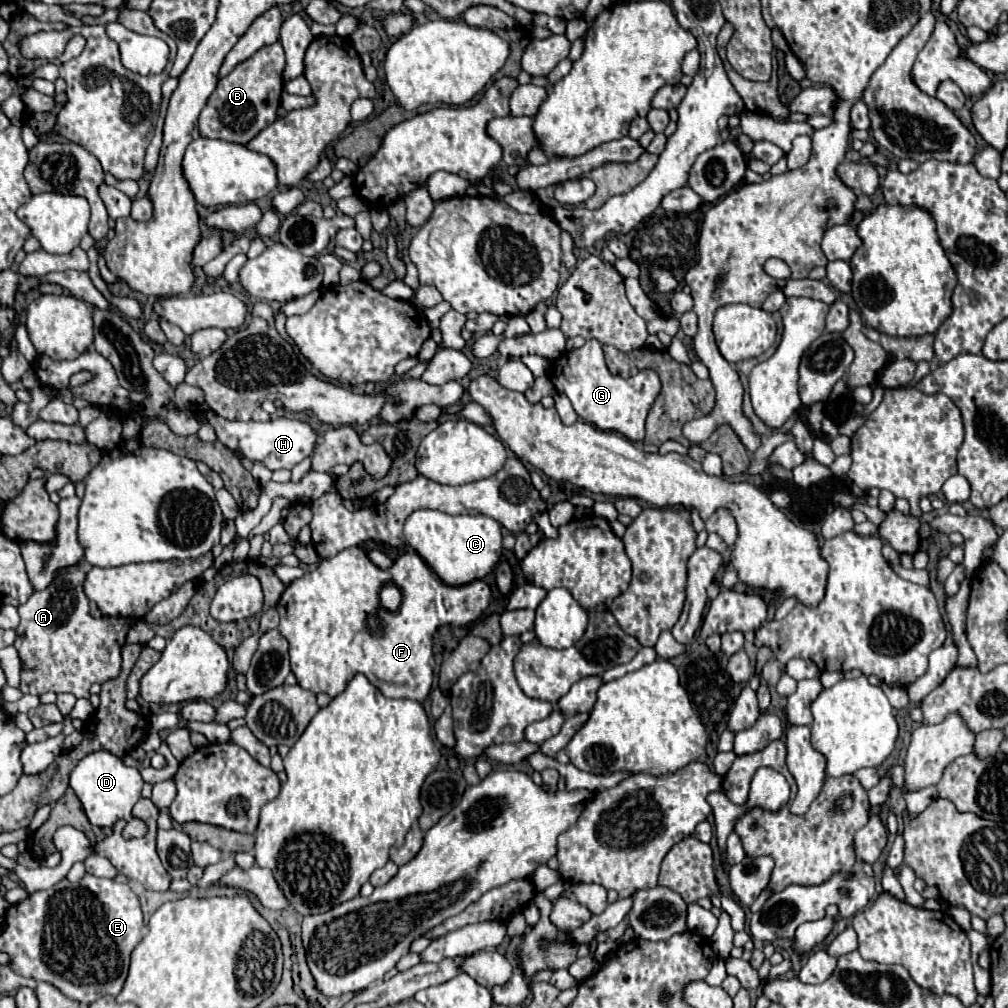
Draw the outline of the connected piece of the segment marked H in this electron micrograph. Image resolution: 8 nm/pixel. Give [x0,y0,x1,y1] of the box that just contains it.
[195,411,317,471]

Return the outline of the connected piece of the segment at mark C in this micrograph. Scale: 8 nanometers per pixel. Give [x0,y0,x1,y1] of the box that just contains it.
[405,509,503,585]

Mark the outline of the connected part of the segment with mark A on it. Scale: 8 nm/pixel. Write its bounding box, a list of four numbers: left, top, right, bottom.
[15,565,135,697]

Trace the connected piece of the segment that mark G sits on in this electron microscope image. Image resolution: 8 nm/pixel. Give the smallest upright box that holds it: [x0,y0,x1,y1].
[549,339,661,441]

